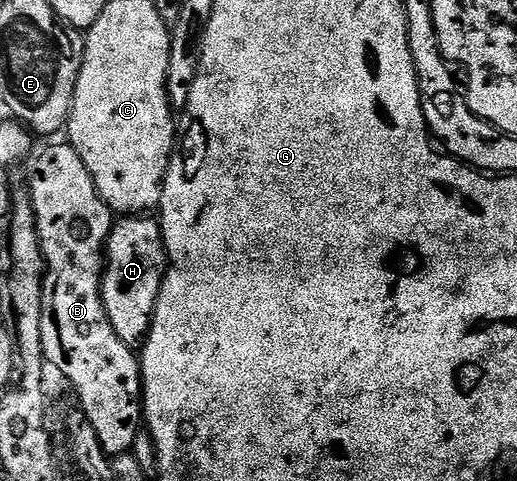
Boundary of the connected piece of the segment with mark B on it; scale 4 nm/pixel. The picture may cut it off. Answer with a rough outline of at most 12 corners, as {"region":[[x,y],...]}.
{"region":[[70,142],[31,167],[43,358],[109,457],[144,426],[103,308],[113,212]]}

